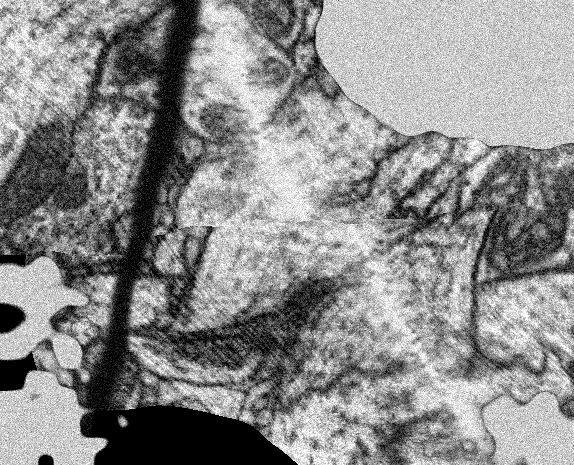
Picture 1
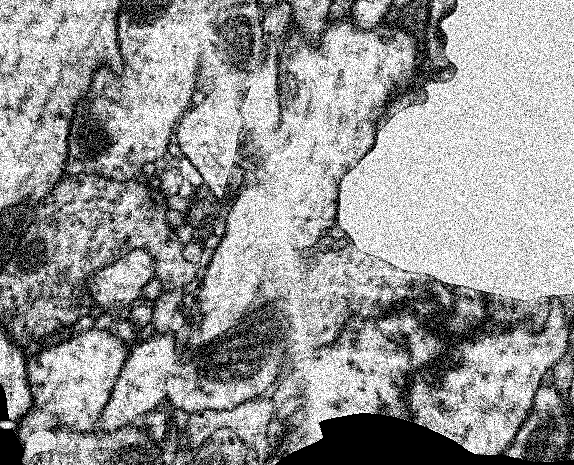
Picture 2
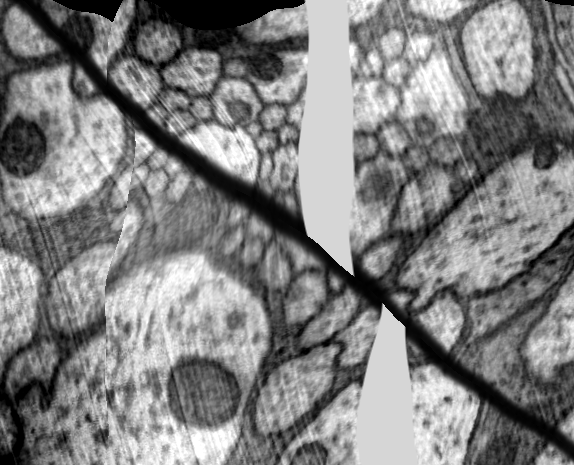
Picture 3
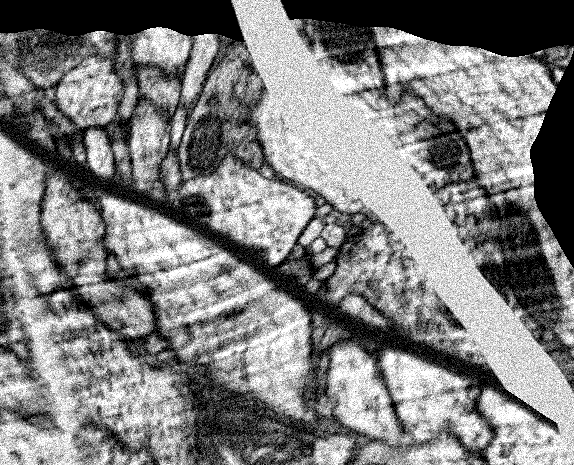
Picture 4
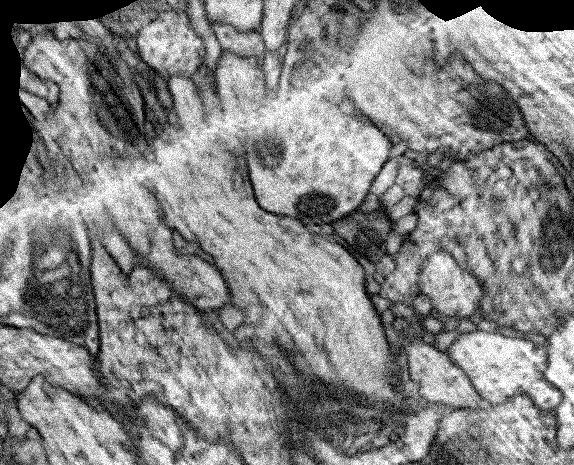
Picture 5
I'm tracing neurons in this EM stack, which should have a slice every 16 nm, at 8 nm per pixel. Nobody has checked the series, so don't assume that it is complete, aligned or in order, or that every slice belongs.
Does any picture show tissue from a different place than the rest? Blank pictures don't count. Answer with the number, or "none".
3

